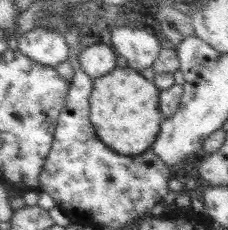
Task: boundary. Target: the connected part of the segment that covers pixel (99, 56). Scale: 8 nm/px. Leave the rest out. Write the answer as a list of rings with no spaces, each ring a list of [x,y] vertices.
[[[94,43],[82,47],[80,52],[80,67],[88,77],[96,79],[107,74],[116,67],[116,53],[104,43]]]

